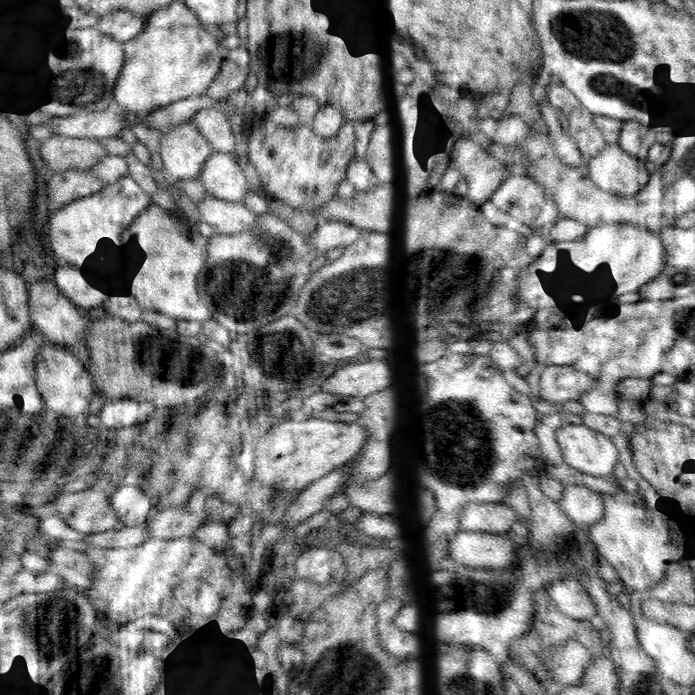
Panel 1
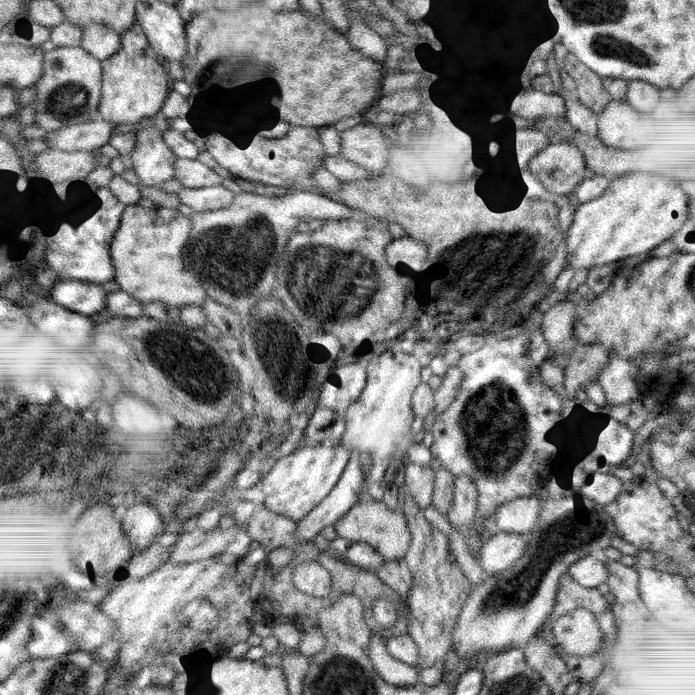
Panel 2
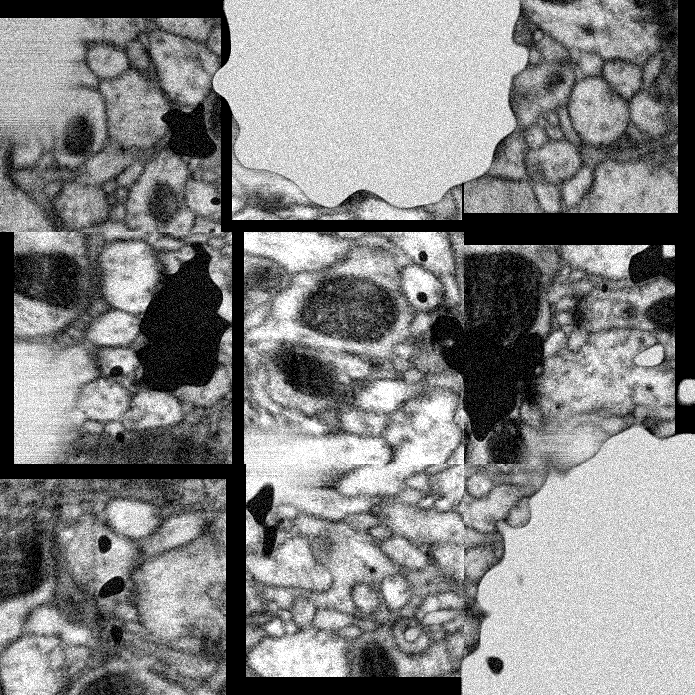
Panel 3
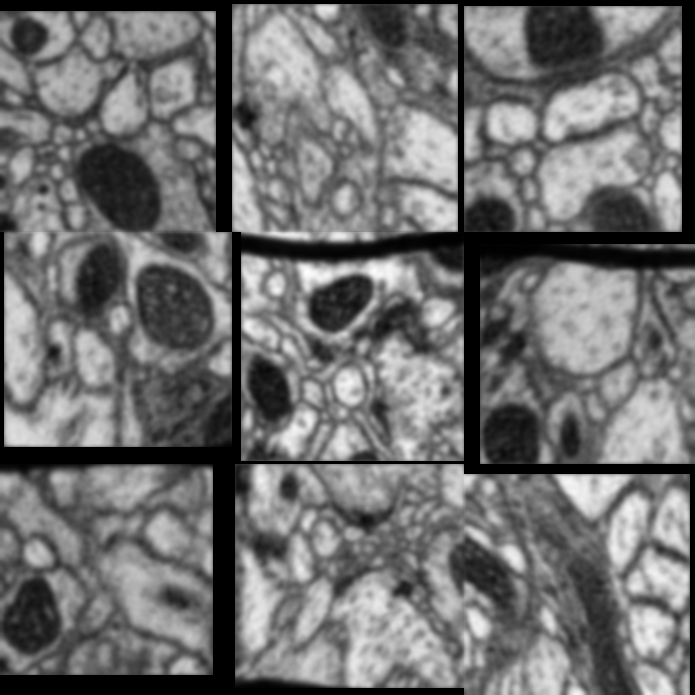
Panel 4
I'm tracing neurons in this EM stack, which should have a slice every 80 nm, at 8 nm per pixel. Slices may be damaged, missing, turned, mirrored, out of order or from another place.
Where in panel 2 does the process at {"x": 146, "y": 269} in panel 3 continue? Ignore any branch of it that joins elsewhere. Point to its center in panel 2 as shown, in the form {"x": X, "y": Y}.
{"x": 77, "y": 248}

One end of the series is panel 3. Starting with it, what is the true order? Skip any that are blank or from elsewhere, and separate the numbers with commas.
3, 4, 2, 1

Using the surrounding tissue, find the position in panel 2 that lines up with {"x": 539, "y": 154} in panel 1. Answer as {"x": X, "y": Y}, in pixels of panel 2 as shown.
{"x": 556, "y": 120}

